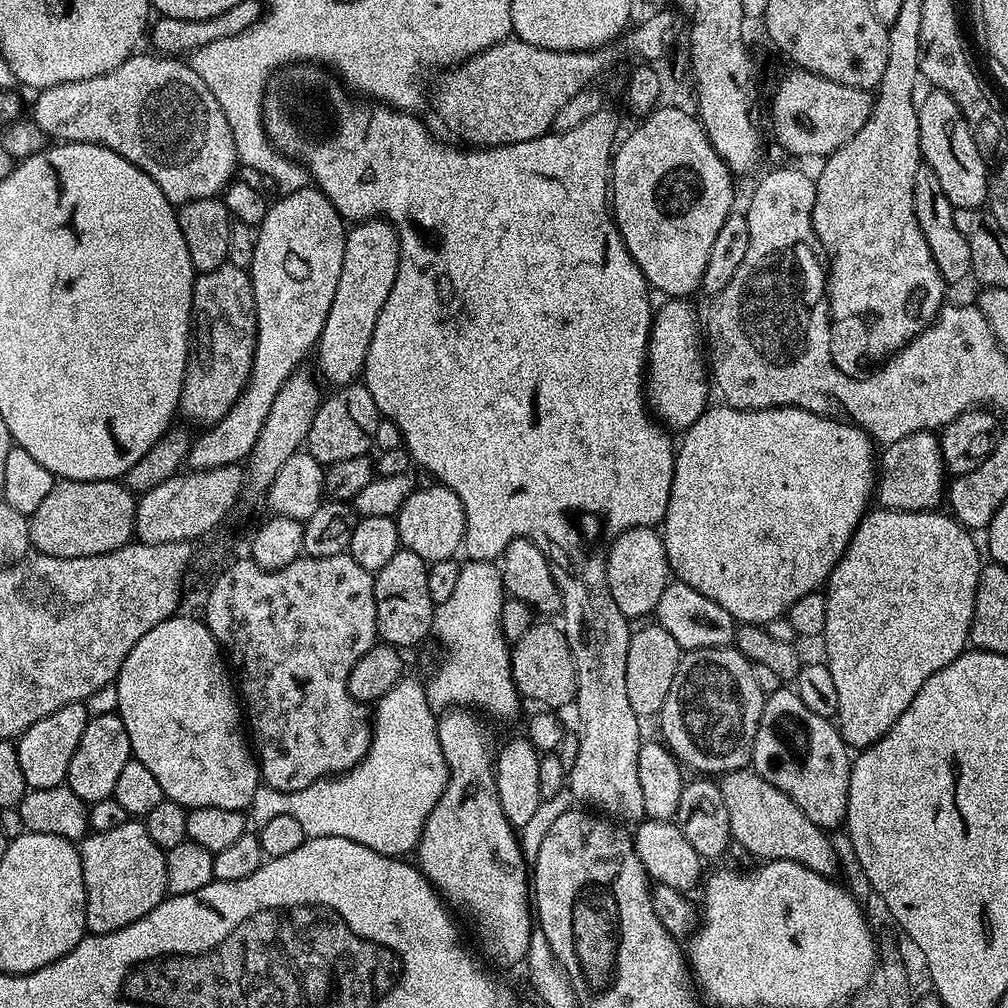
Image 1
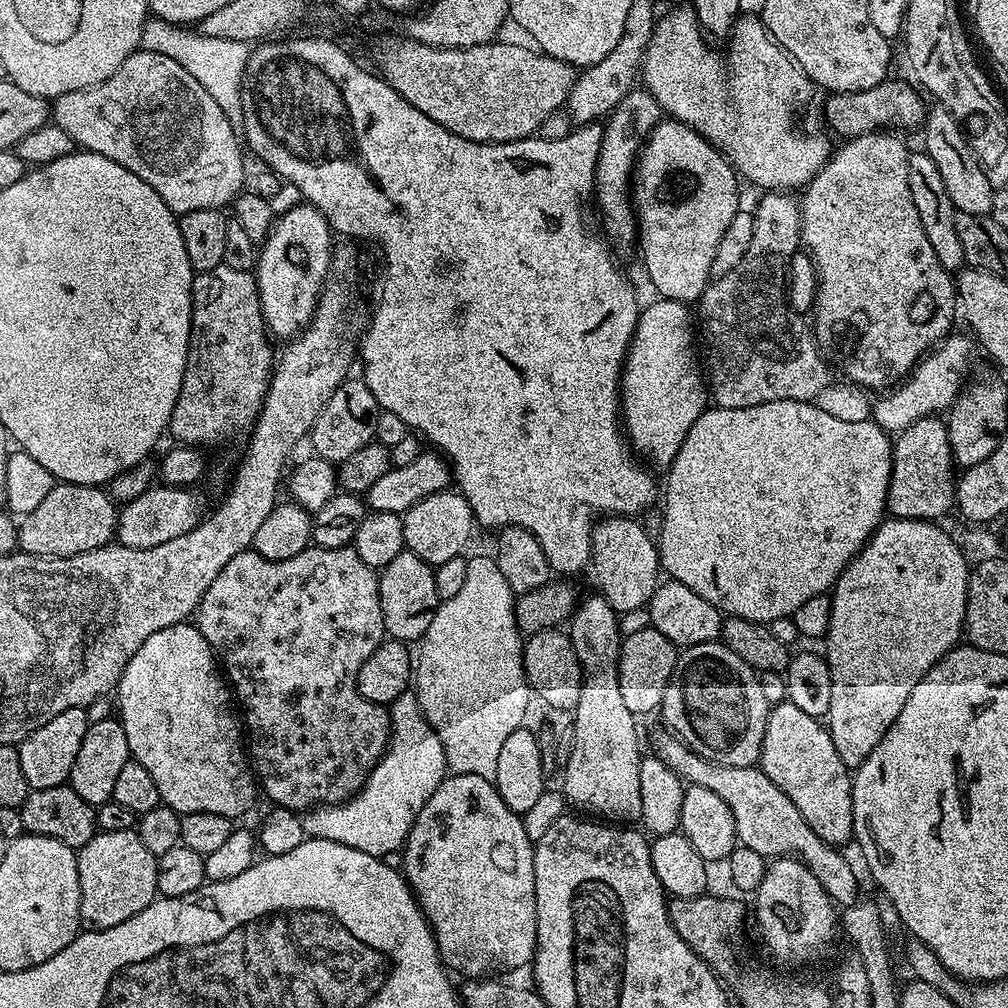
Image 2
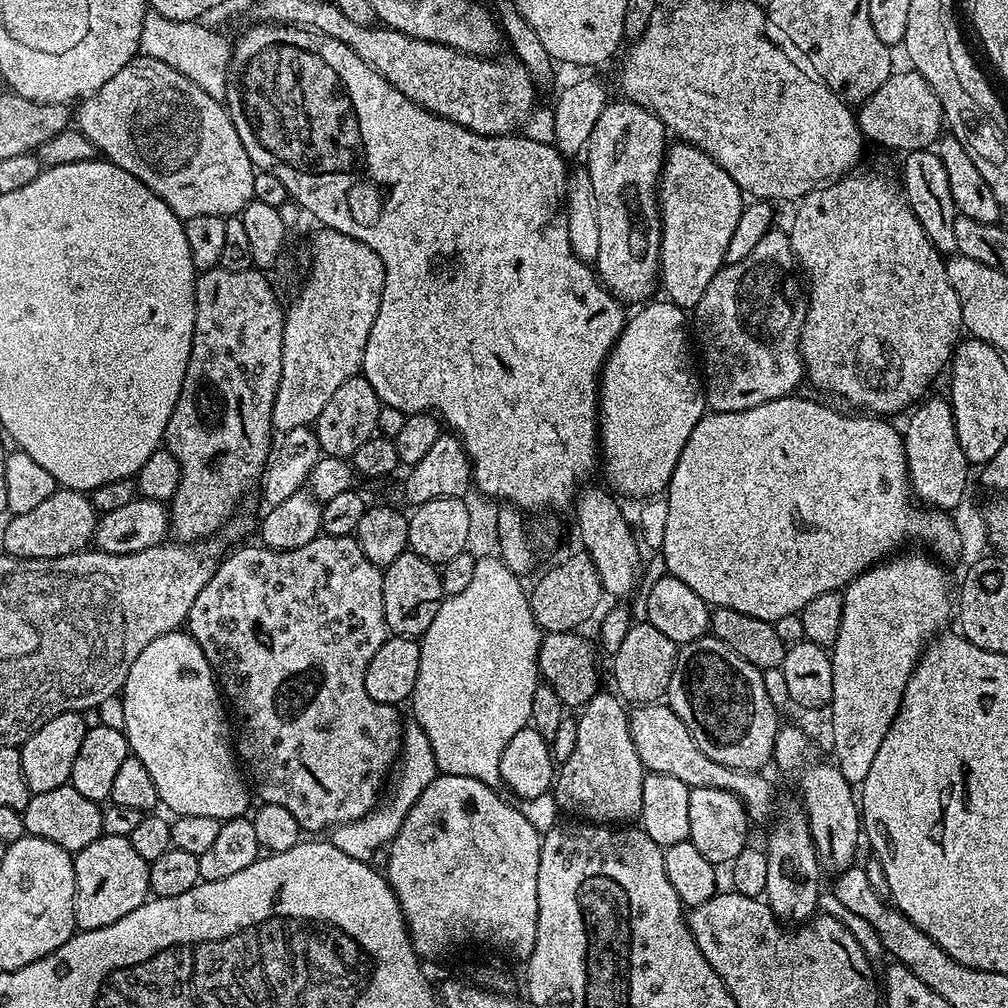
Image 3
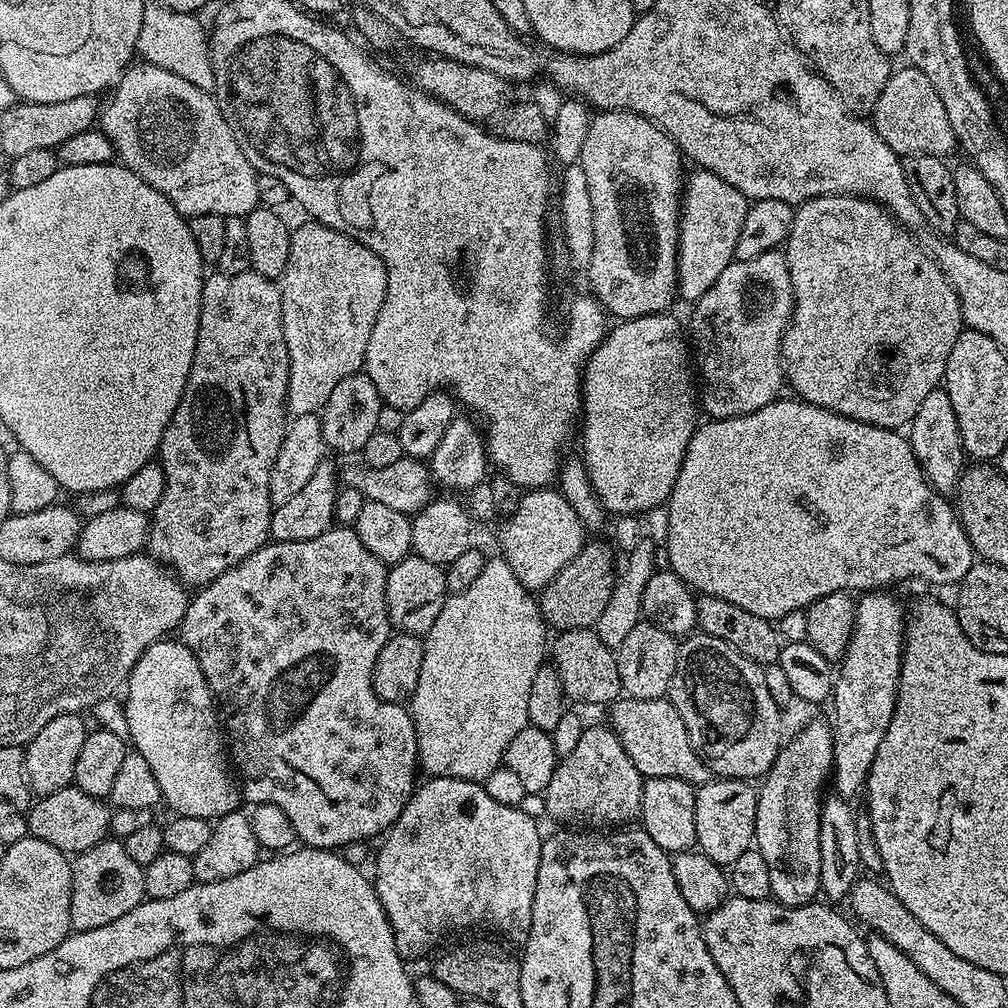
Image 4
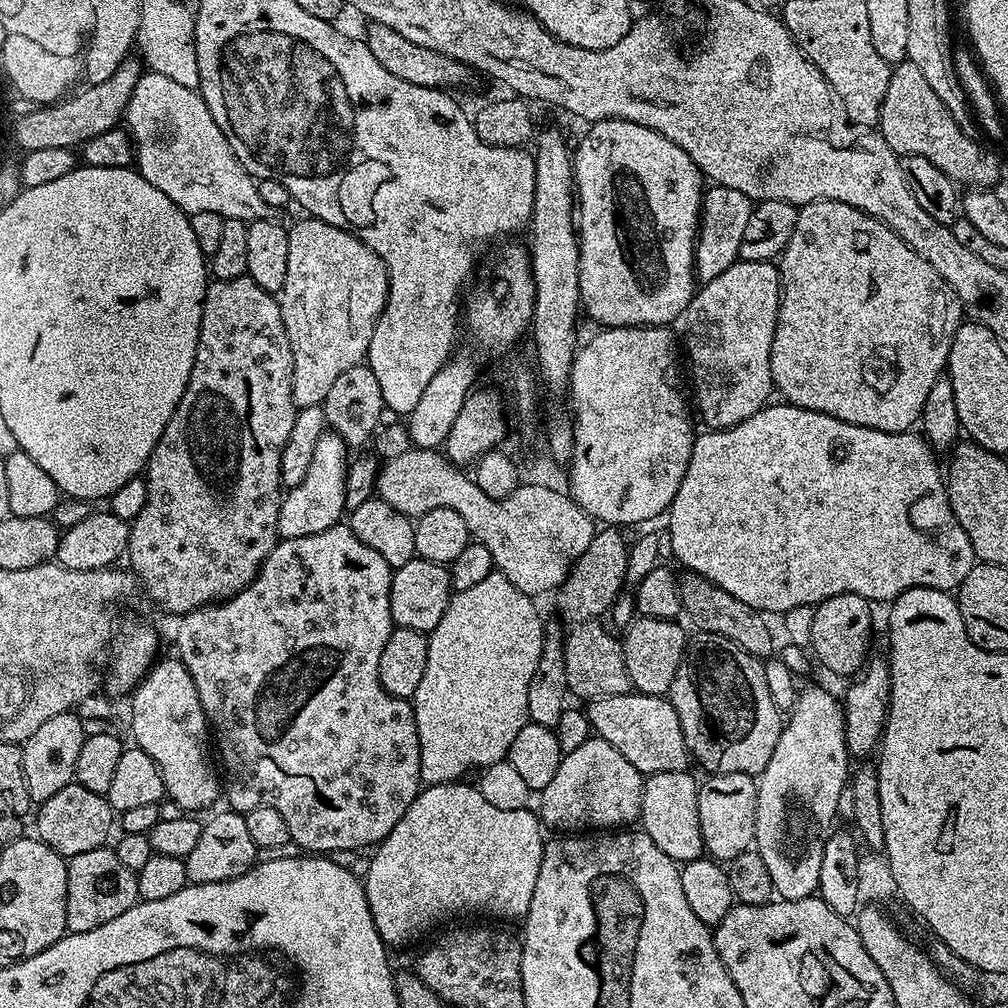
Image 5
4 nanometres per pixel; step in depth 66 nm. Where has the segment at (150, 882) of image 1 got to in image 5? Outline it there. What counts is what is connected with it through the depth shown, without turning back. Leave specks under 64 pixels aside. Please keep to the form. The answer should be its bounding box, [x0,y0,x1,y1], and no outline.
[66,846,140,932]

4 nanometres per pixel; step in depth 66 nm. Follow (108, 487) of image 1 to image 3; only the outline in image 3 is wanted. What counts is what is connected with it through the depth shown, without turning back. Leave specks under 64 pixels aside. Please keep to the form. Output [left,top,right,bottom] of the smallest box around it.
[3,487,98,560]

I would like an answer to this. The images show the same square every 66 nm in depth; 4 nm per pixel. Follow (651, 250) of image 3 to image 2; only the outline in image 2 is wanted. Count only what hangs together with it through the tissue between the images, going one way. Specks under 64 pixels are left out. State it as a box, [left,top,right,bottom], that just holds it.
[594,86,661,249]

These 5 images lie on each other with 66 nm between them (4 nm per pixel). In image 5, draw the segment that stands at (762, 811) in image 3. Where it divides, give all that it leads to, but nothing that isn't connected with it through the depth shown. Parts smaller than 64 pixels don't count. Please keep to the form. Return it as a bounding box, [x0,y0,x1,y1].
[586,690,690,777]

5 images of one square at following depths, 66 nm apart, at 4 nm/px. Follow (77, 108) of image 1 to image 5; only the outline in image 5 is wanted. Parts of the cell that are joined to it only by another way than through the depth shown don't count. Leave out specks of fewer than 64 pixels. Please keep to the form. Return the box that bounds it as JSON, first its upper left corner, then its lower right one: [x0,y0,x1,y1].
[123,71,274,220]

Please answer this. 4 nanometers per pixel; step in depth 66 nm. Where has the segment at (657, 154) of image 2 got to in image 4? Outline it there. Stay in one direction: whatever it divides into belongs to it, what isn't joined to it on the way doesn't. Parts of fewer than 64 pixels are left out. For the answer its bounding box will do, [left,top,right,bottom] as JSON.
[676,170,749,302]

